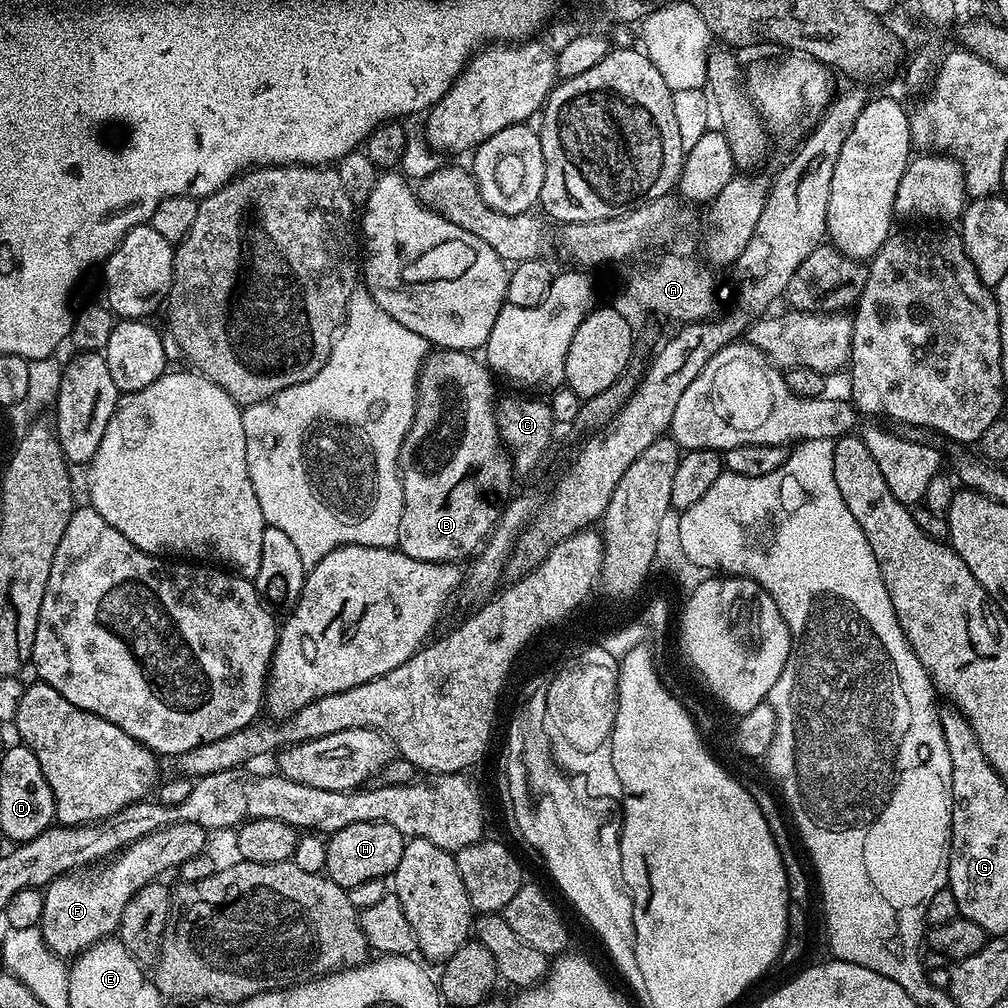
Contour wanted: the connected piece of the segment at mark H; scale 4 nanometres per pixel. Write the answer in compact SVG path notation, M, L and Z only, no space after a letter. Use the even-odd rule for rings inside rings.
M355 824L331 833L326 843L323 871L338 886L353 890L352 888L360 888L371 880L380 880L383 876L391 877L398 862L402 862L406 838L389 824Z

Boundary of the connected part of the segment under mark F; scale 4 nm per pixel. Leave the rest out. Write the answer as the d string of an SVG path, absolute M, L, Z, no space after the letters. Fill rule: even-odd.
M178 822L154 830L123 849L101 872L93 876L65 874L51 880L43 889L44 905L39 929L49 951L61 958L75 958L91 944L111 937L120 927L122 910L132 903L132 895L153 883L163 872L179 869L209 846L209 829L194 822ZM117 859L117 860L116 860ZM116 860L116 861L115 861ZM108 864L108 865L107 865Z

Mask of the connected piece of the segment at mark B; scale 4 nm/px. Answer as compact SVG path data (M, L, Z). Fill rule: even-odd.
M436 350L420 368L420 382L416 386L416 417L400 447L404 509L400 515L398 548L410 558L422 562L467 561L492 535L492 529L500 520L501 511L510 496L508 491L512 488L514 469L496 425L498 395L492 385L494 376L474 357L472 352Z

